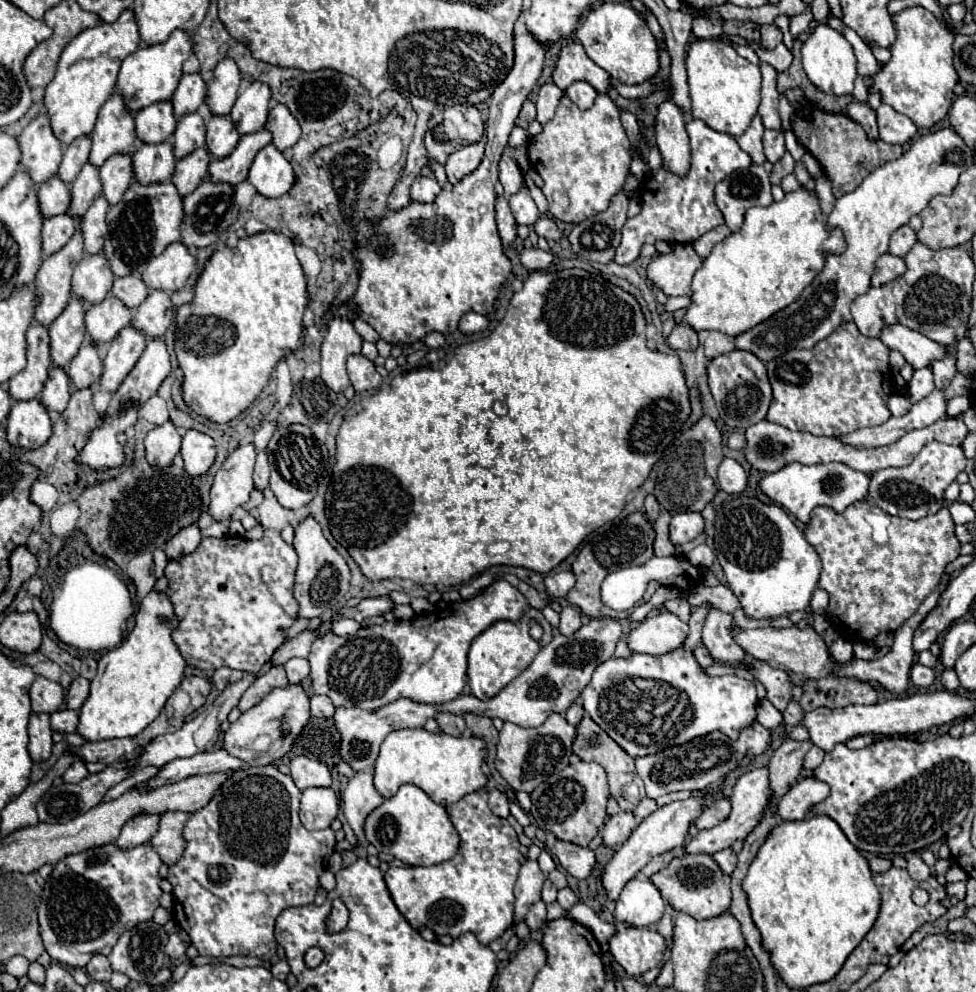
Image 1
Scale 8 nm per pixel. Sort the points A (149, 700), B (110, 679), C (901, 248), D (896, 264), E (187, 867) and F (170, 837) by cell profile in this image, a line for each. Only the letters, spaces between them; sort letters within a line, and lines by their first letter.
A B
C
D
E
F

